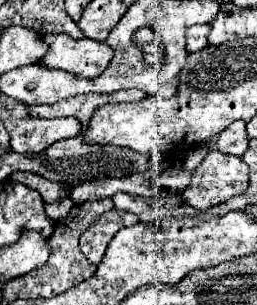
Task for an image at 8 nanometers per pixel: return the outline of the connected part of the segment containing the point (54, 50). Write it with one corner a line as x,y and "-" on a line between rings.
46,34
42,40
48,44
48,52
40,64
66,70
80,78
98,78
112,60
112,50
106,42
94,42
90,38
74,40
70,34

